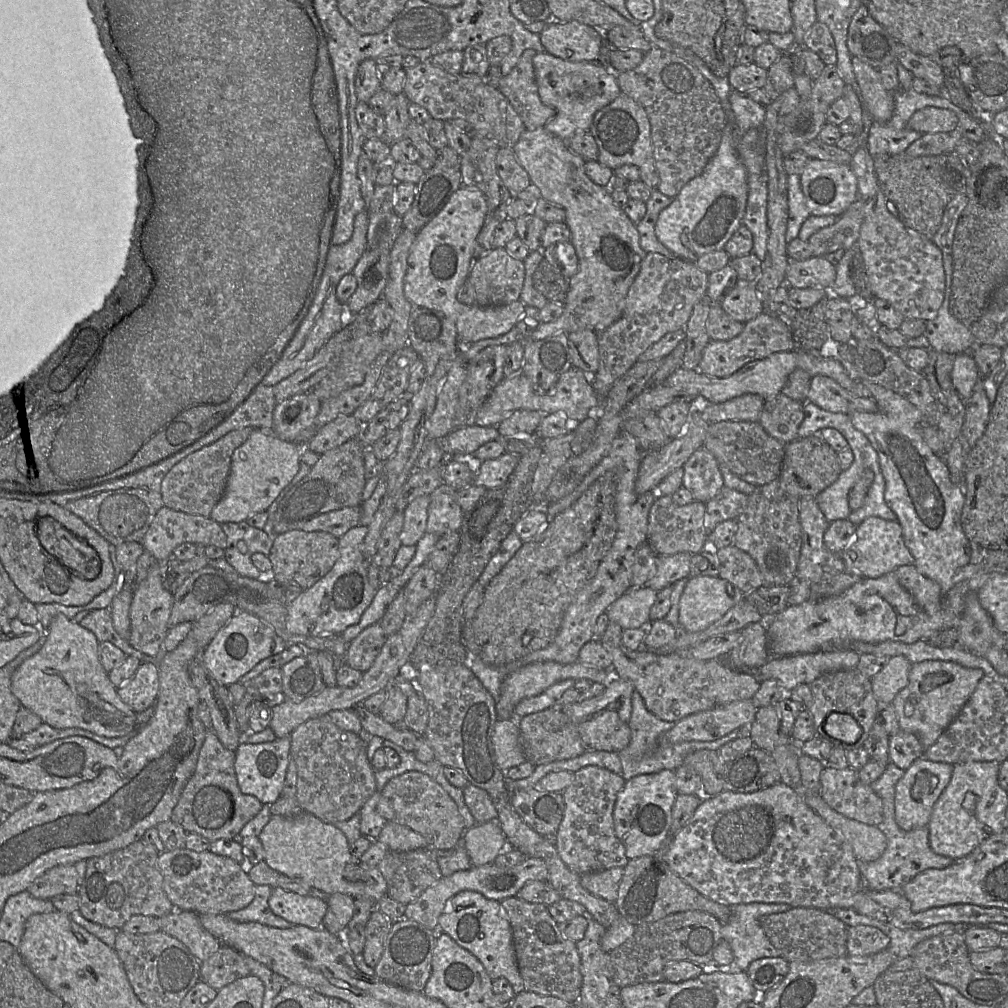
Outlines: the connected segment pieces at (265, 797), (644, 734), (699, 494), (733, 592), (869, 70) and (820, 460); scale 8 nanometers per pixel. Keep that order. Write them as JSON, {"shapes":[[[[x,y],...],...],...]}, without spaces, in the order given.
{"shapes":[[[[289,736],[257,744],[241,742],[234,752],[234,768],[240,790],[256,797],[265,805],[275,802],[282,795],[290,762],[290,746]]],[[[635,690],[632,694],[632,712],[630,718],[631,738],[629,745],[619,752],[623,763],[621,776],[627,781],[632,777],[645,774],[653,774],[662,770],[675,771],[683,764],[683,760],[689,754],[698,750],[719,750],[724,744],[730,742],[728,737],[722,737],[713,741],[684,741],[679,743],[669,743],[665,739],[665,734],[676,722],[662,720],[650,712],[641,697]]],[[[705,448],[696,450],[682,466],[684,471],[682,487],[688,489],[694,500],[706,503],[724,487],[723,476],[716,457]]],[[[689,576],[679,599],[679,630],[707,629],[745,596],[720,577]]],[[[852,56],[852,66],[856,83],[861,91],[867,109],[879,123],[888,122],[894,111],[894,98],[881,81],[878,69]]],[[[818,435],[797,438],[785,445],[779,482],[795,499],[814,497],[833,484],[842,472],[837,452]]]]}

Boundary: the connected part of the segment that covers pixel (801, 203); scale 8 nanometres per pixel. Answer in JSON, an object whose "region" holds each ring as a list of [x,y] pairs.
{"region":[[[792,174],[787,177],[787,241],[798,238],[798,233],[802,224],[811,215],[805,204],[805,198],[801,189],[799,175],[800,174]]]}

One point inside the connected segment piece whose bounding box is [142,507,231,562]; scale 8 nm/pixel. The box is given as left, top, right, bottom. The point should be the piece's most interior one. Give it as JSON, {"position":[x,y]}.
{"position":[169,529]}

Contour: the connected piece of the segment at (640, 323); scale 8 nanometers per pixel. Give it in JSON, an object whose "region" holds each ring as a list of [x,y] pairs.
{"region":[[[656,252],[646,254],[640,271],[628,291],[623,315],[611,326],[596,332],[599,347],[598,369],[594,373],[584,372],[585,374],[591,374],[592,387],[602,399],[602,402],[614,383],[637,362],[641,354],[667,333],[685,327],[694,306],[707,298],[708,275],[709,273],[699,269],[693,261],[682,257],[673,258]]]}

